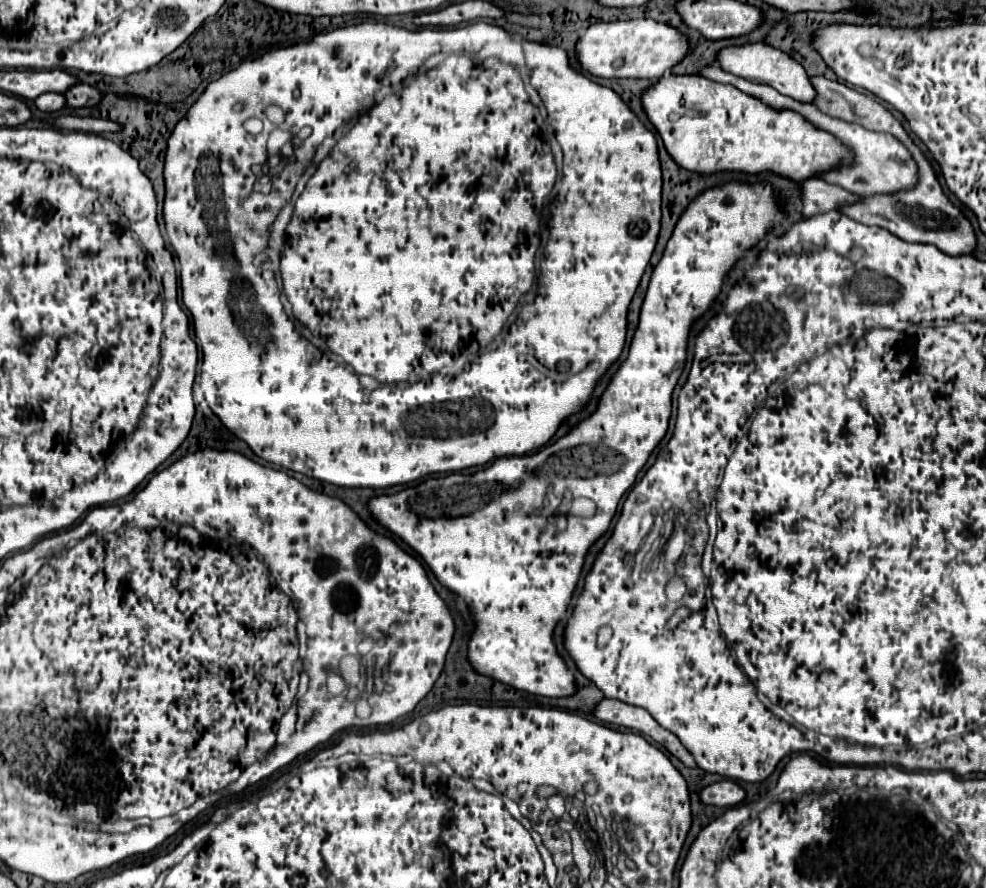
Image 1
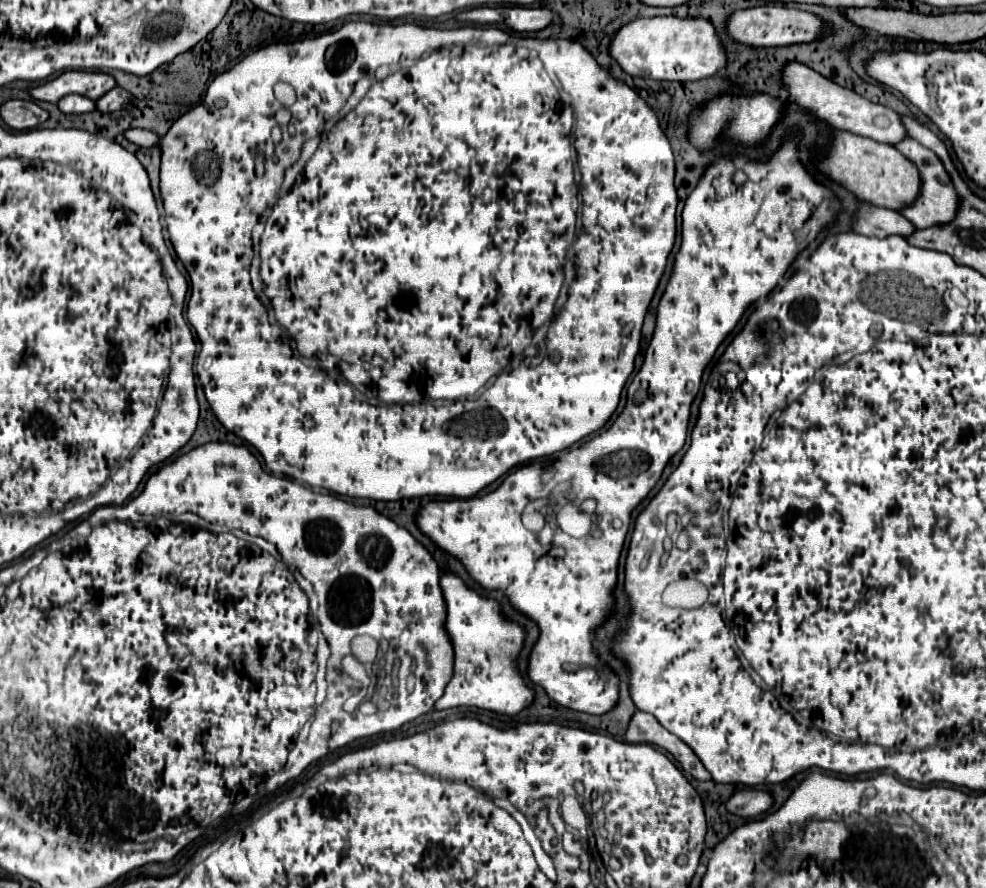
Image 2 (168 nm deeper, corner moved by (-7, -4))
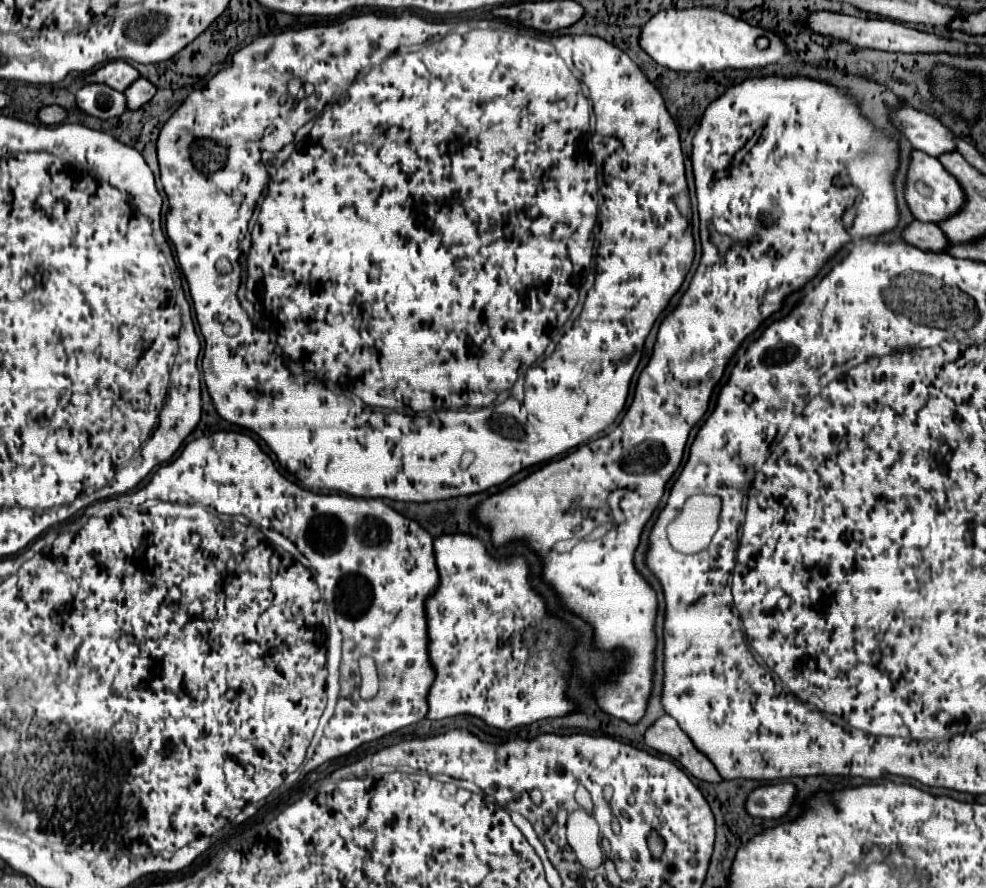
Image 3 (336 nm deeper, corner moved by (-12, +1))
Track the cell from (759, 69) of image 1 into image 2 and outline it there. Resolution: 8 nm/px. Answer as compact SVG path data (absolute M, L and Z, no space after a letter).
M788 61L780 69L780 85L782 85L782 89L786 89L788 99L792 103L808 109L812 115L816 115L818 119L826 121L828 125L832 125L836 129L844 129L844 131L850 131L854 135L870 137L874 141L882 141L882 143L890 143L890 145L900 141L902 137L906 137L904 127L900 127L898 113L894 113L892 109L888 109L884 105L870 103L868 99L856 95L854 91L836 85L834 81L830 81L824 75L812 71L804 63Z

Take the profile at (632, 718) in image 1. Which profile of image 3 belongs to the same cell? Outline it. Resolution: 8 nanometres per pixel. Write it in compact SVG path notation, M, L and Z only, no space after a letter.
M663 716L659 718L645 734L645 744L653 750L657 750L659 754L671 756L673 760L677 760L691 776L705 780L705 782L721 782L723 778L719 776L717 768L713 766L713 762L701 754L695 744L689 740L689 736L679 728L677 720L673 720L671 716Z

